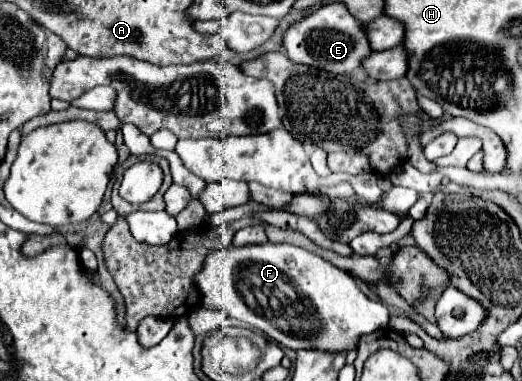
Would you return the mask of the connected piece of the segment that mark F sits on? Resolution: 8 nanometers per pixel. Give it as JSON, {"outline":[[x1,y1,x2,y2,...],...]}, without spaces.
{"outline":[[265,242,247,244,243,248,217,248,205,256,205,264,193,280,201,292,203,308,221,310,223,314,255,330,261,330,277,344,291,350,317,348,325,352,347,352,357,346,359,336,365,336,389,324,389,308,383,302,367,298,347,272,321,260,317,254,293,244]]}

